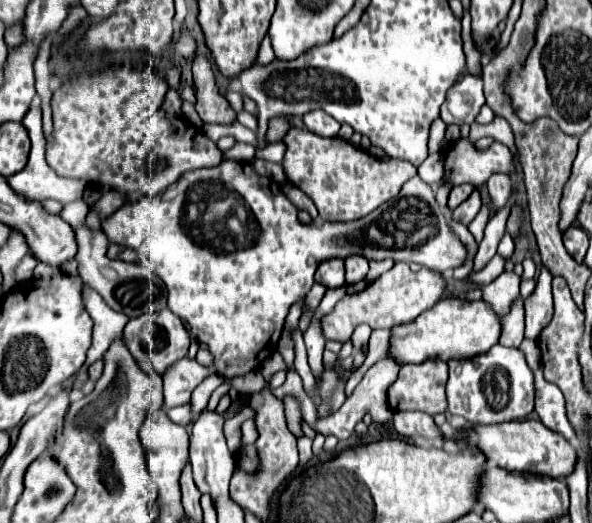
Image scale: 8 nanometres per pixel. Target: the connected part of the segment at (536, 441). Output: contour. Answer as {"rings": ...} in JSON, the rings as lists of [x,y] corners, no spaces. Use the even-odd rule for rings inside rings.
{"rings":[[[528,419],[528,421],[506,421],[498,425],[474,425],[470,429],[456,429],[452,435],[456,443],[466,443],[470,447],[478,447],[486,463],[498,465],[502,469],[520,471],[520,473],[542,473],[554,479],[566,477],[572,473],[576,463],[576,449],[558,433],[544,427],[540,421]]]}

